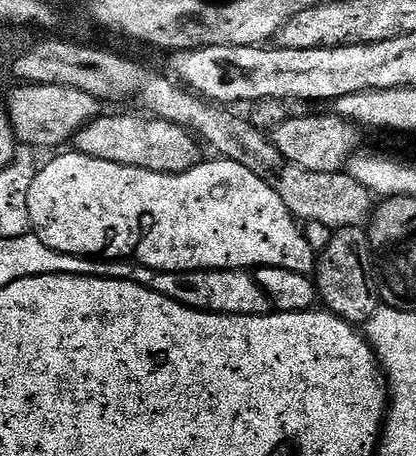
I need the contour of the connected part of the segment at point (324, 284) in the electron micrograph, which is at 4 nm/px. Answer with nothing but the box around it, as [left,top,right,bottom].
[314,226,382,325]

